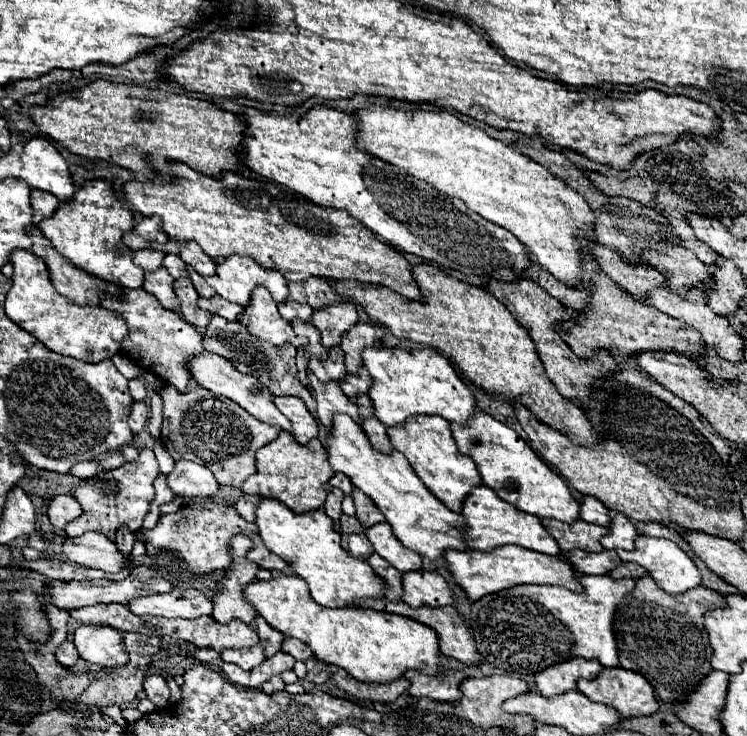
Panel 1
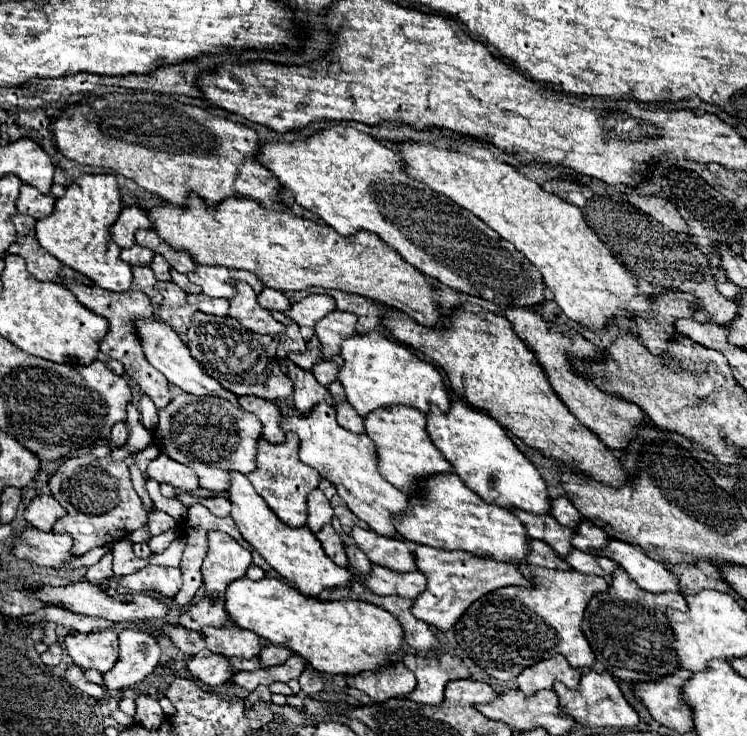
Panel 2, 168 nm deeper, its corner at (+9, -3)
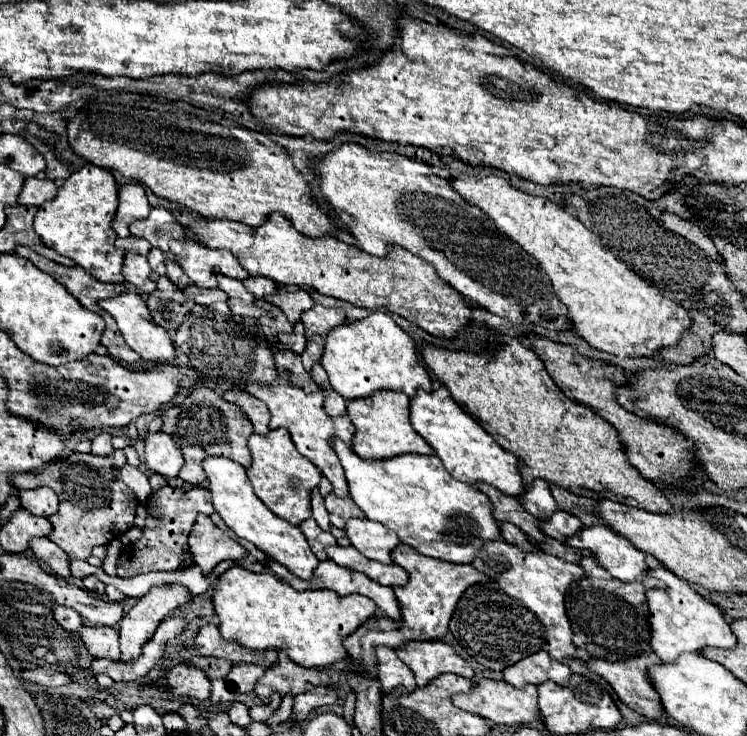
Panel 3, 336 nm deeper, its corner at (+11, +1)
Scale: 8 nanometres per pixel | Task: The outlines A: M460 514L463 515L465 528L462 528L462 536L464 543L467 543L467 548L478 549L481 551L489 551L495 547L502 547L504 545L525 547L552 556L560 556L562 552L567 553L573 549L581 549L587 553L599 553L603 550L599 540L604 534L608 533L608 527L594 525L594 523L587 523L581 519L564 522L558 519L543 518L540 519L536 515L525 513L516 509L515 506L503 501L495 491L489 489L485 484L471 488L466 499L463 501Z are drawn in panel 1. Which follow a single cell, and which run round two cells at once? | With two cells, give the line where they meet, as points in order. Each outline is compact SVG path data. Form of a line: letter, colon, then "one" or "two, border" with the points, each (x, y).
A: two, border (540, 519), (542, 526), (562, 551)

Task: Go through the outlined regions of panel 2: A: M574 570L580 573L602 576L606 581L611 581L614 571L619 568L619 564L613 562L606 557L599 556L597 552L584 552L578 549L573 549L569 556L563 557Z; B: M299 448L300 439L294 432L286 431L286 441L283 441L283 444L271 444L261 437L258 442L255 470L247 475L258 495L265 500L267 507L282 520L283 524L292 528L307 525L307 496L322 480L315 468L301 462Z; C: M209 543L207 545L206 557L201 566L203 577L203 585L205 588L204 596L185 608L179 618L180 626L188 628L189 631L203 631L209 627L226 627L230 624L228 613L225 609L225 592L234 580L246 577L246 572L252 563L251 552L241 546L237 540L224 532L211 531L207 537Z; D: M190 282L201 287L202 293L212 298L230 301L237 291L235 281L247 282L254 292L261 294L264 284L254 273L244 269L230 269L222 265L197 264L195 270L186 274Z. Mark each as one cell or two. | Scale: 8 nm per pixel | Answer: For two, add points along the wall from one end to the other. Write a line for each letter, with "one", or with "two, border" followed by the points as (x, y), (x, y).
A: one
B: one
C: one
D: one

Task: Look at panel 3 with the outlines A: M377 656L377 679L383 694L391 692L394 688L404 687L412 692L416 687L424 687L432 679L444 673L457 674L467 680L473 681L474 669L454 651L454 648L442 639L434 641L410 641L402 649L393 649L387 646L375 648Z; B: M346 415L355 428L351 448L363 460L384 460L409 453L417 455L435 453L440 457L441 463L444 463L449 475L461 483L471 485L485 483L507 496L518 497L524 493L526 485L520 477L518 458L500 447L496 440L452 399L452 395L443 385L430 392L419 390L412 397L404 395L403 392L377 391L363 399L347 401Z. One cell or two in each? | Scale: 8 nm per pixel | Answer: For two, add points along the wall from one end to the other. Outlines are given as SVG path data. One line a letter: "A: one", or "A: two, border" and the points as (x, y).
A: two, border (395, 649), (397, 657), (411, 671), (417, 686)
B: two, border (409, 397), (409, 423), (432, 448), (433, 452)

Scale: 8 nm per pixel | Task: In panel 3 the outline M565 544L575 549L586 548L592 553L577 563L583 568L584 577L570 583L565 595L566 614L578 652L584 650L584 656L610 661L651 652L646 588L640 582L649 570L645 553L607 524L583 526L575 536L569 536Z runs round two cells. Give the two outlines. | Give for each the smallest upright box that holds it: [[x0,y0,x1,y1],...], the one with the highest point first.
[[565,524,649,582],[565,556,651,661]]

